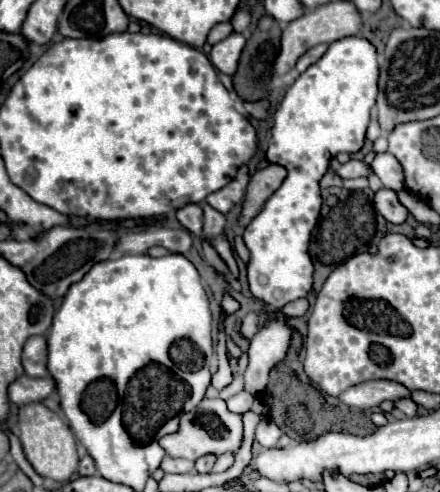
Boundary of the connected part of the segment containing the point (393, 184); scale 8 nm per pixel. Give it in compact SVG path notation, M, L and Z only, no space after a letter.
M380 153L370 163L372 171L378 175L382 185L392 191L404 189L404 171L400 169L400 163L390 153Z

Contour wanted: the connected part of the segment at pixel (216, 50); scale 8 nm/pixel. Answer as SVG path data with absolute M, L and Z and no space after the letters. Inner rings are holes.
M232 33L230 37L226 37L224 41L216 43L210 51L210 61L212 65L226 73L226 75L232 75L236 71L236 65L238 65L238 59L240 59L240 53L246 45L246 37L242 33Z

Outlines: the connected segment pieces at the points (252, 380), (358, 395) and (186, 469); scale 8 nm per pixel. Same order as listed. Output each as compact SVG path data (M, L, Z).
M276 311L268 313L270 323L262 327L250 343L248 349L248 367L244 373L246 391L260 395L268 385L270 369L286 357L292 329L284 323L284 317Z
M364 381L364 383L348 387L338 399L348 407L368 411L368 409L378 407L386 399L396 401L408 395L410 391L404 385L394 383L394 381Z
M164 457L160 463L160 469L164 473L190 473L194 471L194 463L188 459L172 459L172 457Z

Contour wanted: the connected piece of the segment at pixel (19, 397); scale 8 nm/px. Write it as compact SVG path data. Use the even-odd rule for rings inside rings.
M28 375L18 377L10 387L8 387L8 395L10 401L16 405L28 405L28 403L40 403L46 397L50 397L56 391L56 381L54 377L42 377L42 379L34 379Z

